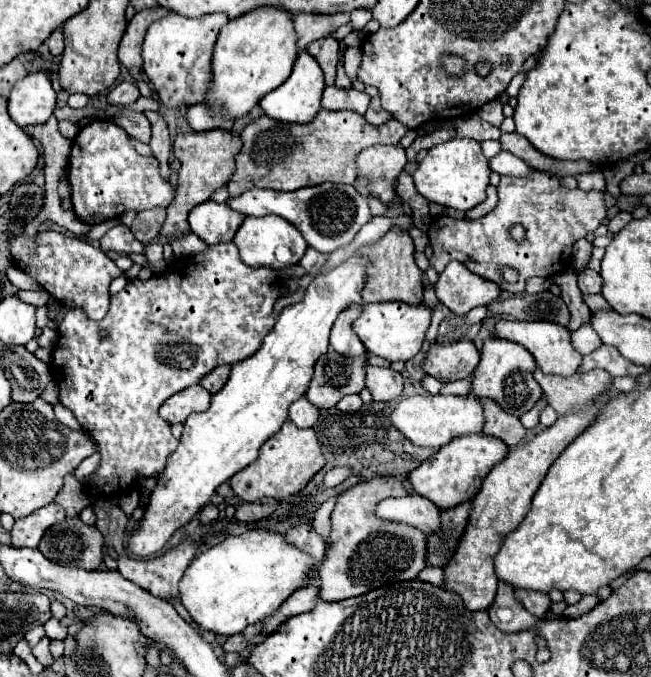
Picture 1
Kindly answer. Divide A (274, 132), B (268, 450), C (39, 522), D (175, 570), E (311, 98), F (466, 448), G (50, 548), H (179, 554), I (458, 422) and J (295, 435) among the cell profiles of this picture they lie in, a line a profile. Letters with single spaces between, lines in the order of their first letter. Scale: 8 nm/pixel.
A
B J
C
D H
E
F
G
I

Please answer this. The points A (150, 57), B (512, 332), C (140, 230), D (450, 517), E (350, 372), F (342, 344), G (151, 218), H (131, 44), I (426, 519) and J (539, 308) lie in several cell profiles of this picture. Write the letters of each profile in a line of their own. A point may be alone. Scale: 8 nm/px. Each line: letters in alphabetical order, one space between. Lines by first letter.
A
B
C G
D
E
F
H
I
J

